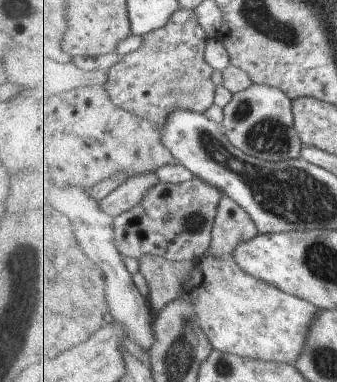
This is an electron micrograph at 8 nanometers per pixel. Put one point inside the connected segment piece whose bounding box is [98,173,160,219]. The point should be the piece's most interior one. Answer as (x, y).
(130, 193)

